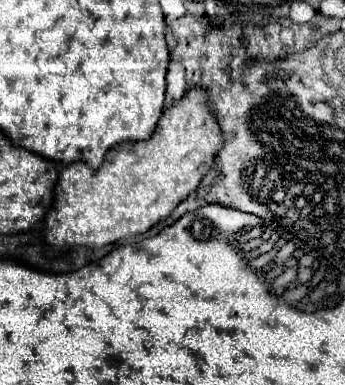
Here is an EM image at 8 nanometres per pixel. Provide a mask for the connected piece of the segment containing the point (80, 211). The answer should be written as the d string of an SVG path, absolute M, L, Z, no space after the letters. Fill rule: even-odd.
M199 85L189 87L179 101L163 109L155 135L145 141L125 142L111 147L99 169L89 167L85 161L65 165L55 187L55 203L45 217L45 241L59 251L73 245L103 247L117 239L145 233L149 227L161 221L161 217L165 219L179 201L183 201L191 191L197 189L201 179L215 165L215 157L223 147L223 133L219 129L217 117L211 113L213 109L207 105L207 93L209 91Z

